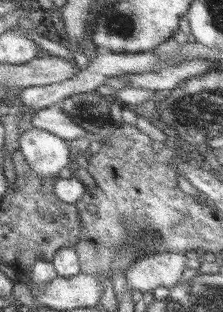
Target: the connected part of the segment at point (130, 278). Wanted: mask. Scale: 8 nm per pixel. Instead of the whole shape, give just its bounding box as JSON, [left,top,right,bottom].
[124,253,187,292]

